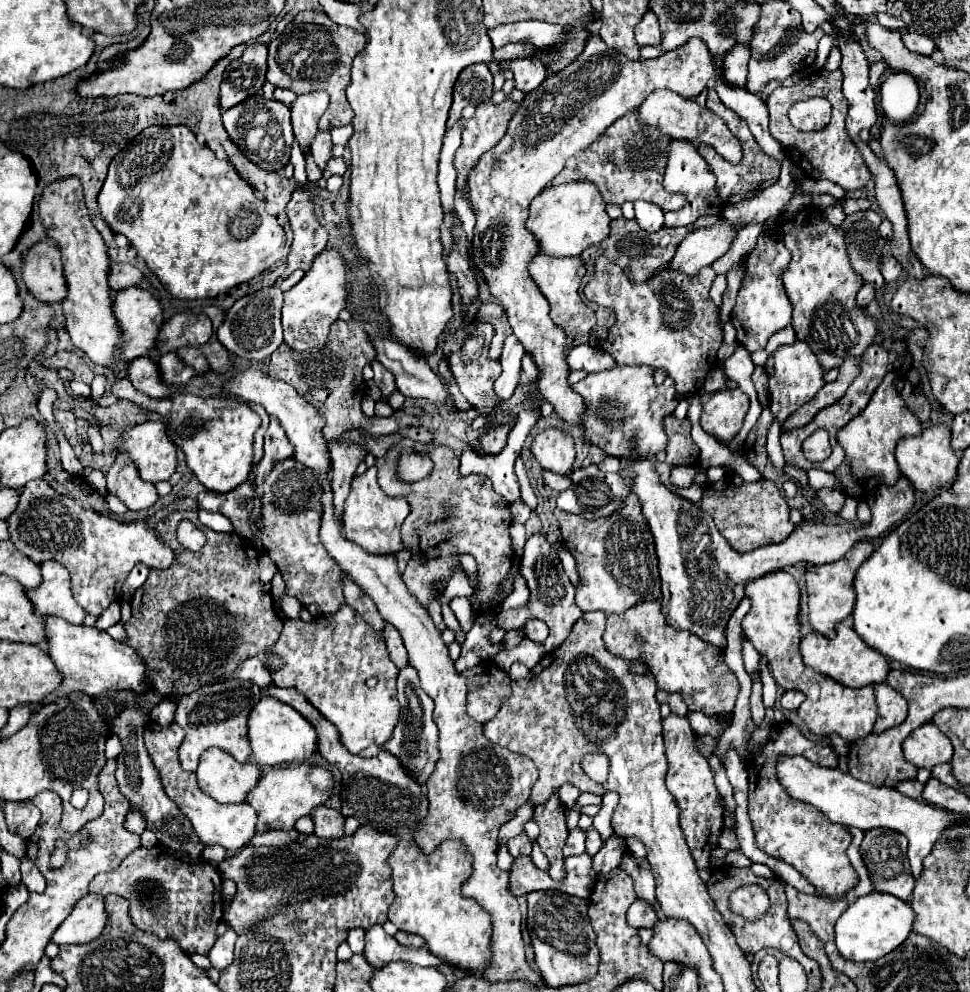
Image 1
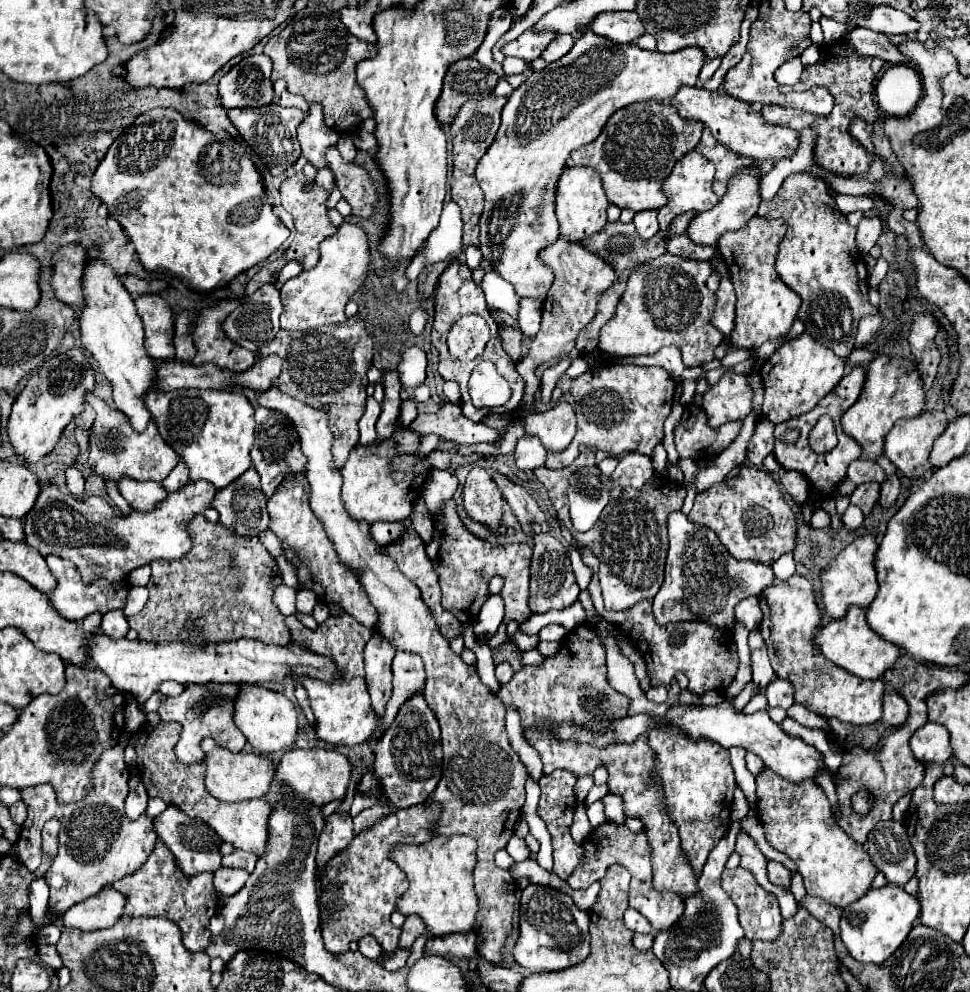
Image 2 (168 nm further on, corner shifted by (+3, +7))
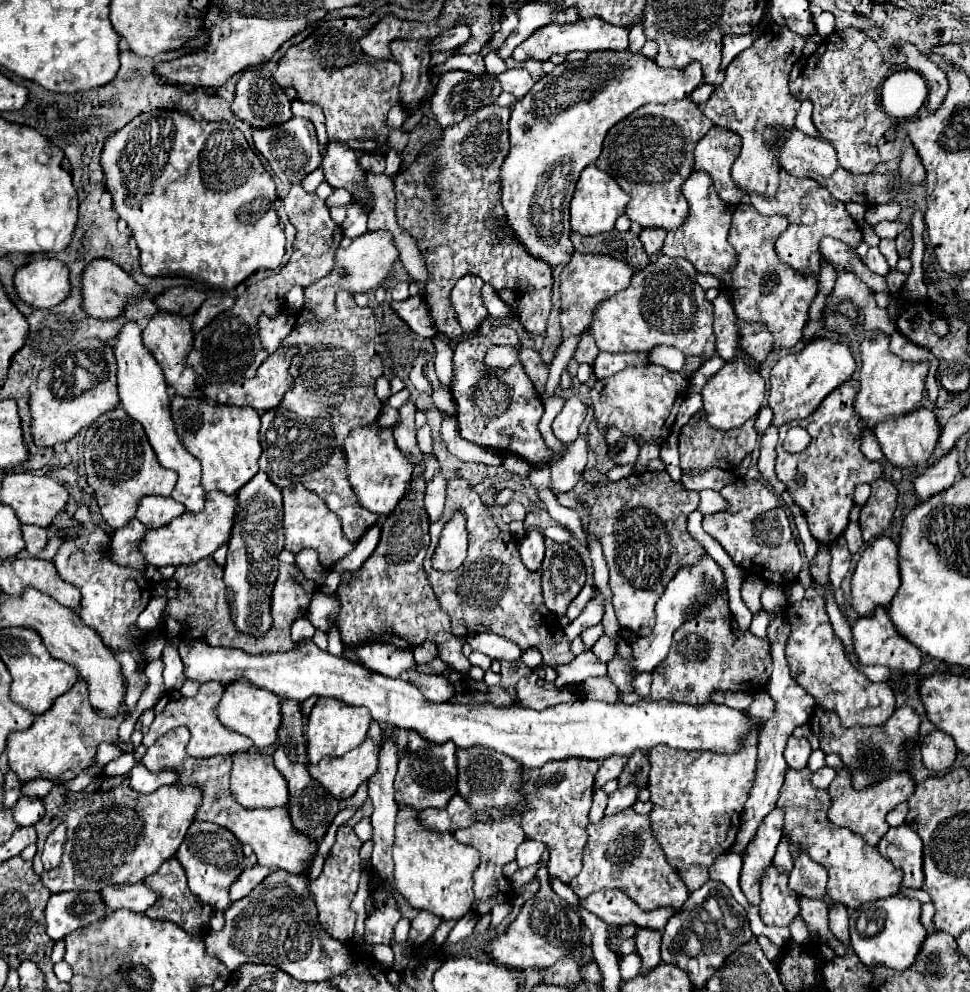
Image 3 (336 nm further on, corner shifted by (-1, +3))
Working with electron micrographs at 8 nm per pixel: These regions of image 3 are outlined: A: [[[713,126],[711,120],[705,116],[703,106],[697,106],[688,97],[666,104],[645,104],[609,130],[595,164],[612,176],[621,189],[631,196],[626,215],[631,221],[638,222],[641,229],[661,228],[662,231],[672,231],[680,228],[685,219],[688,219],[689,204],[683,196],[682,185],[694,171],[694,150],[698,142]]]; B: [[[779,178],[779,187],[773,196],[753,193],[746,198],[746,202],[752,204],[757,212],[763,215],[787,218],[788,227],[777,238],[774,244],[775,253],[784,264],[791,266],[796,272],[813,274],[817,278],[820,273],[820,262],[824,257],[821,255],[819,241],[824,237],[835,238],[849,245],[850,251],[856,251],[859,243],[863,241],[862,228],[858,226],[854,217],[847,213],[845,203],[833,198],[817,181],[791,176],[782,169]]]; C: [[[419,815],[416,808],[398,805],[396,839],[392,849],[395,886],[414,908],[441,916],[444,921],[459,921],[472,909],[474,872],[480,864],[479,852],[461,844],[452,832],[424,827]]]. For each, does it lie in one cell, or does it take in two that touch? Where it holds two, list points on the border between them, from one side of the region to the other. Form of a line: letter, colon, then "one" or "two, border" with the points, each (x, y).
A: one
B: one
C: one

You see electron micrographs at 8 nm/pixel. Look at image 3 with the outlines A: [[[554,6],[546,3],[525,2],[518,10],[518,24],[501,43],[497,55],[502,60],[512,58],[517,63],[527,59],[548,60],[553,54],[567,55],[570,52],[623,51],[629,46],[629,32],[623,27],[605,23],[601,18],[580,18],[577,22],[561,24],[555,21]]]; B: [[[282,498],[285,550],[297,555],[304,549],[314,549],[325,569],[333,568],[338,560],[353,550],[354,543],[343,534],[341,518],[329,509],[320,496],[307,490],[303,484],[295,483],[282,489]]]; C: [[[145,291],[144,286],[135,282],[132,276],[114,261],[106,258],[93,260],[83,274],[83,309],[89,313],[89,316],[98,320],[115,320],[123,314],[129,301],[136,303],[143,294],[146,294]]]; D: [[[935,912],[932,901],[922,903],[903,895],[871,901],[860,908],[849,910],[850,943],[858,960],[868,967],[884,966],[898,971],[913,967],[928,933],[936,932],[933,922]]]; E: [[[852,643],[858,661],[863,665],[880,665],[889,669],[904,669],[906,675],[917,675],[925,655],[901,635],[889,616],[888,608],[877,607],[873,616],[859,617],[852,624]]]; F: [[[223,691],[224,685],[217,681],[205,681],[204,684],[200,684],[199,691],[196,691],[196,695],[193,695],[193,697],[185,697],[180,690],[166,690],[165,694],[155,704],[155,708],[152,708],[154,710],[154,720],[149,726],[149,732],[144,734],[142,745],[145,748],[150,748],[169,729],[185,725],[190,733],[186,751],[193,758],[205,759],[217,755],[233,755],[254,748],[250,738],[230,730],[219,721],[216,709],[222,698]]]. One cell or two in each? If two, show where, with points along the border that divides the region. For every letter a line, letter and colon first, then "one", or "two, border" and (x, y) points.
A: two, border (554, 20), (541, 25), (512, 52), (512, 56)
B: one
C: one
D: two, border (922, 903), (919, 921), (928, 932)
E: one
F: one

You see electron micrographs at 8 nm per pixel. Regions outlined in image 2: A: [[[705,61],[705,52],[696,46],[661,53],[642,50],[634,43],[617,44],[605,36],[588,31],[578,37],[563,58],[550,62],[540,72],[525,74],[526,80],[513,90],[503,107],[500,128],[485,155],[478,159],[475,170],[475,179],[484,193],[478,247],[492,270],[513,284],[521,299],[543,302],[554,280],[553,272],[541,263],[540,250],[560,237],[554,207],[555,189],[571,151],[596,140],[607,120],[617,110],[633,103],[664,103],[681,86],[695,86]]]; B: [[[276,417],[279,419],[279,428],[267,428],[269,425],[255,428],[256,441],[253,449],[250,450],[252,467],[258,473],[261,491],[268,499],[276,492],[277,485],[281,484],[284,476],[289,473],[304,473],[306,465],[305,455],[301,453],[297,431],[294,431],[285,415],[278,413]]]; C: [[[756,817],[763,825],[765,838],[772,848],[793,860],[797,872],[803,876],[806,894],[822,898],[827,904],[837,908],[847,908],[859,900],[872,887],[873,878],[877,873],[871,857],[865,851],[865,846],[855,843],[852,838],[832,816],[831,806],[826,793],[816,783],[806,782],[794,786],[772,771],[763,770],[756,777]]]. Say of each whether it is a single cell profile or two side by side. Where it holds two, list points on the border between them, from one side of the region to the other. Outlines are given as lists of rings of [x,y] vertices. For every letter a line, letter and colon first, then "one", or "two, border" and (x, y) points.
A: one
B: one
C: one

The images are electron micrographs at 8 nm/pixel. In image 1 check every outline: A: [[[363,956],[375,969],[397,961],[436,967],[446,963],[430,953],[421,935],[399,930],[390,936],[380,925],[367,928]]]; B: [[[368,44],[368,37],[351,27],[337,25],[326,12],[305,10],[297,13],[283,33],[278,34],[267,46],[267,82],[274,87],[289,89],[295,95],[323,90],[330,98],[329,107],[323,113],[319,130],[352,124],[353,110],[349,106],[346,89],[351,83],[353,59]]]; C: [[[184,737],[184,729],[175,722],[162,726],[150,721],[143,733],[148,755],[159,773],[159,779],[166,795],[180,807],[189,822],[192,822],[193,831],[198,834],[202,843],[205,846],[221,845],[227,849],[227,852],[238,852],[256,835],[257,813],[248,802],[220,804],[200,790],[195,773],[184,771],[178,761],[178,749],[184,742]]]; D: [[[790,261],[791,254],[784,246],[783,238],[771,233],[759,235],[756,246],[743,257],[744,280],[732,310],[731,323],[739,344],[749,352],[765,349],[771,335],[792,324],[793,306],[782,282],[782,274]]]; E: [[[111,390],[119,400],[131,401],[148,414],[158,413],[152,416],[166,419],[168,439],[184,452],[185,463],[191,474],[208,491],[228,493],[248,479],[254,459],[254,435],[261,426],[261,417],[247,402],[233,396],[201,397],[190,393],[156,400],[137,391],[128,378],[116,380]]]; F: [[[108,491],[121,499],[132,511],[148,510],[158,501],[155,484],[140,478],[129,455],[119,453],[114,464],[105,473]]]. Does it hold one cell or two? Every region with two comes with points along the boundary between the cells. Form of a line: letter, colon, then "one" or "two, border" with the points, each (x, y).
A: two, border (393, 935), (404, 946), (424, 946)
B: one
C: one
D: one
E: one
F: one

